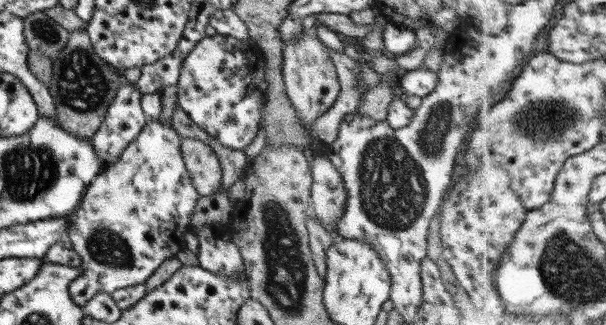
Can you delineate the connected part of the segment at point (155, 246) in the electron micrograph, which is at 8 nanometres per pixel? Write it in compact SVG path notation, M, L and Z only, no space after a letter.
M148 120L146 125L140 130L137 138L127 144L127 147L123 149L117 161L111 162L111 165L109 165L107 169L101 170L101 172L89 182L89 185L85 187L79 205L77 205L75 211L67 217L67 234L72 244L71 249L73 249L81 259L81 264L78 267L81 270L81 275L68 285L69 298L77 306L83 306L93 295L99 294L99 292L111 294L113 291L120 288L145 283L153 274L155 268L157 268L165 258L171 258L175 256L179 250L183 249L183 233L185 233L189 226L189 217L191 217L191 211L197 202L198 196L199 194L195 191L195 188L193 188L193 184L190 182L187 170L185 169L177 133L171 128L171 125L159 123L157 120Z

